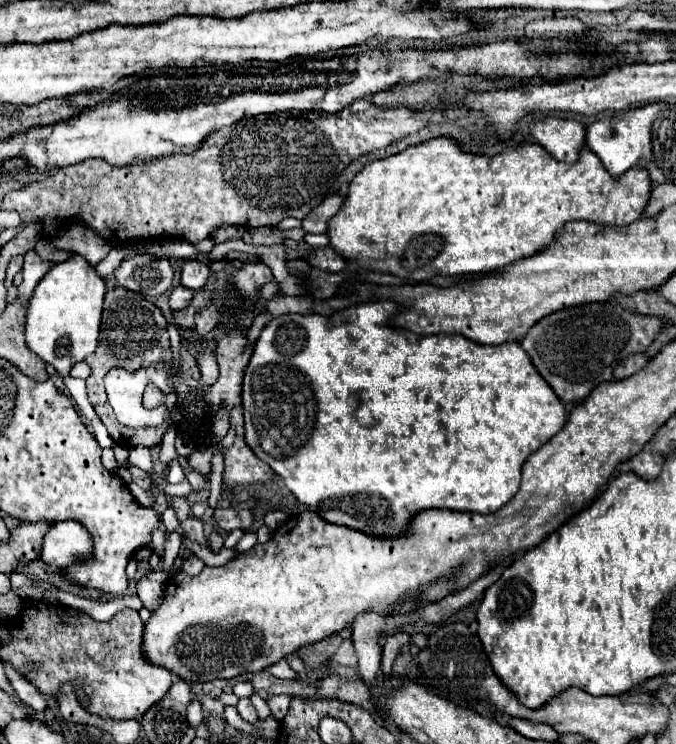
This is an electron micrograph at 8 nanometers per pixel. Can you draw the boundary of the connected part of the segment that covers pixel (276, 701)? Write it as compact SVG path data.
M272 696L268 698L268 706L272 710L272 716L282 720L288 712L288 706L290 706L290 696Z

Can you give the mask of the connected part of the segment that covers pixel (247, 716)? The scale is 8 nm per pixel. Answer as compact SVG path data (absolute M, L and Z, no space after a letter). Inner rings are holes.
M240 698L240 702L238 702L238 712L240 712L240 716L242 716L246 722L256 722L256 720L258 720L256 710L254 710L250 698Z

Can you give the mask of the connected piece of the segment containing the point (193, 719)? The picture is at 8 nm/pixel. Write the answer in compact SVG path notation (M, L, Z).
M197 699L188 705L186 709L186 720L194 728L197 728L204 720L201 704Z

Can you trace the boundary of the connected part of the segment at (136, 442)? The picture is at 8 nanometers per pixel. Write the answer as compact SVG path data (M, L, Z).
M122 286L110 290L104 298L104 314L102 314L98 348L84 362L88 362L88 366L92 368L90 376L86 378L88 400L96 408L100 420L104 422L104 426L108 428L108 432L116 444L120 444L124 448L136 448L136 446L152 448L152 446L160 444L160 440L166 432L166 426L162 426L162 430L142 430L142 432L126 428L126 432L124 432L122 424L114 418L114 412L110 410L110 404L106 404L106 400L104 400L104 388L102 388L104 376L112 368L124 368L128 372L136 372L142 366L152 366L156 362L168 362L170 358L172 358L172 350L170 350L168 332L166 332L166 318L162 316L160 308L156 304L152 304L150 300L146 300L142 294L130 292Z

